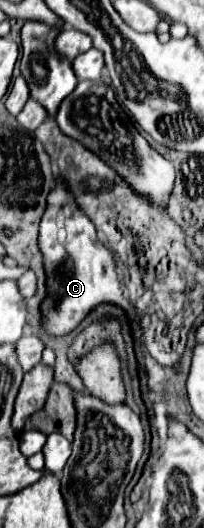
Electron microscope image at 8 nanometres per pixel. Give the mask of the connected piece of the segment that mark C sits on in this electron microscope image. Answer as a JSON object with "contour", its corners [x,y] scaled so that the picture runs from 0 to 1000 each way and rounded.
{"contour":[[[279,350],[240,366],[230,400],[201,415],[191,434],[191,475],[211,483],[230,544],[230,559],[211,563],[191,585],[201,619],[230,634],[338,634],[475,578],[544,574],[574,581],[613,581],[583,547],[593,532],[564,517],[554,479],[475,456],[456,422],[397,403],[397,396],[377,396],[358,373],[338,373],[309,350]]]}

